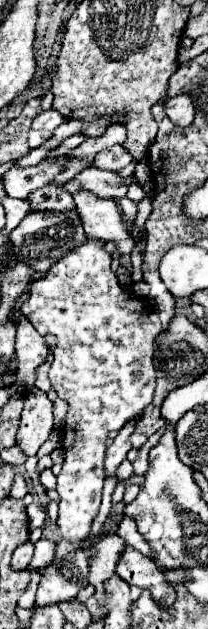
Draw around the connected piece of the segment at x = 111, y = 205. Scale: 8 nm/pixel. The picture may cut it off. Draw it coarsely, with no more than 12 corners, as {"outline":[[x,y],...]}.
{"outline":[[74,194],[88,238],[116,242],[120,266],[132,268],[136,244],[112,198]]}

